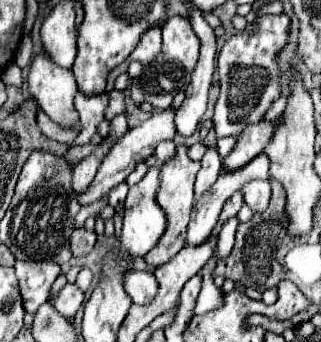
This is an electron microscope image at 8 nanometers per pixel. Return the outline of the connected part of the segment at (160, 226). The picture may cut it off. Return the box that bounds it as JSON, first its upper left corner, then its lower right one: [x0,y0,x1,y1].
[121,165,167,257]

